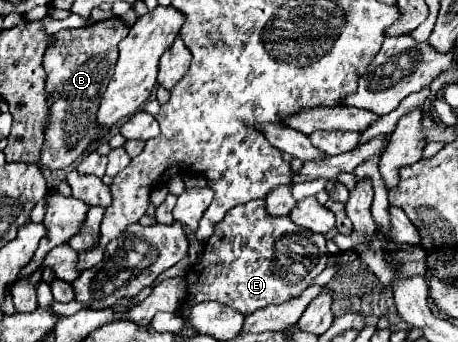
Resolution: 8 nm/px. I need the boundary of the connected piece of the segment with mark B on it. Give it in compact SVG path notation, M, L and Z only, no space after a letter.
M110 18L84 28L56 32L56 40L44 56L44 70L48 74L46 90L50 94L50 122L42 146L44 168L68 168L90 148L90 144L102 132L102 128L98 128L94 120L96 110L108 86L108 80L114 74L114 66L118 60L118 42L124 40L128 32L130 28L122 22L122 18Z

